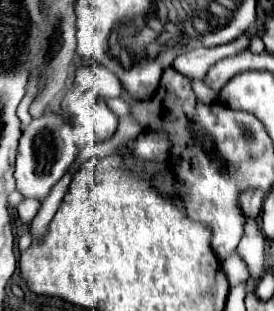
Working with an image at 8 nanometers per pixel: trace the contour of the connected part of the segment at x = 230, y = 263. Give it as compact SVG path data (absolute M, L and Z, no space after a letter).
M232 255L224 261L222 265L224 273L226 273L226 279L230 283L230 287L234 285L240 285L240 283L246 283L248 281L248 271L246 271L246 265L240 261L238 255Z

